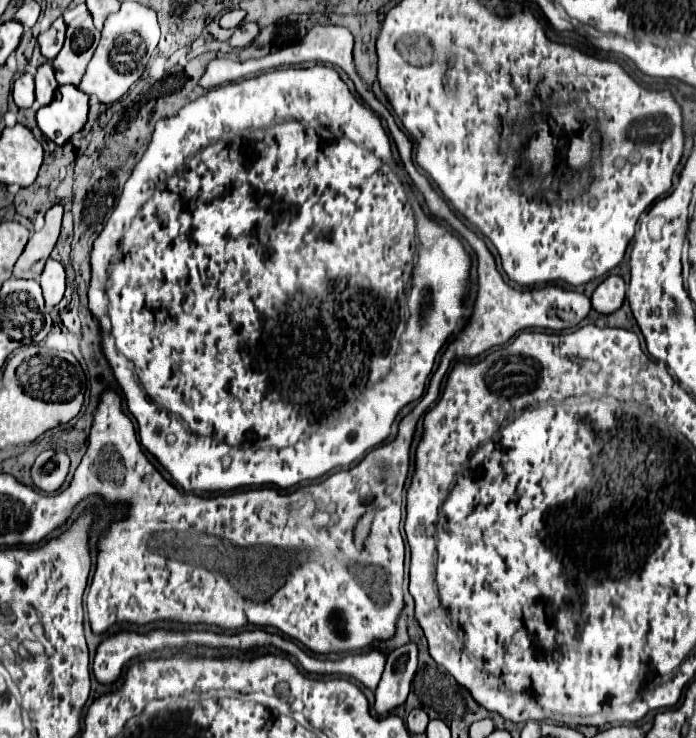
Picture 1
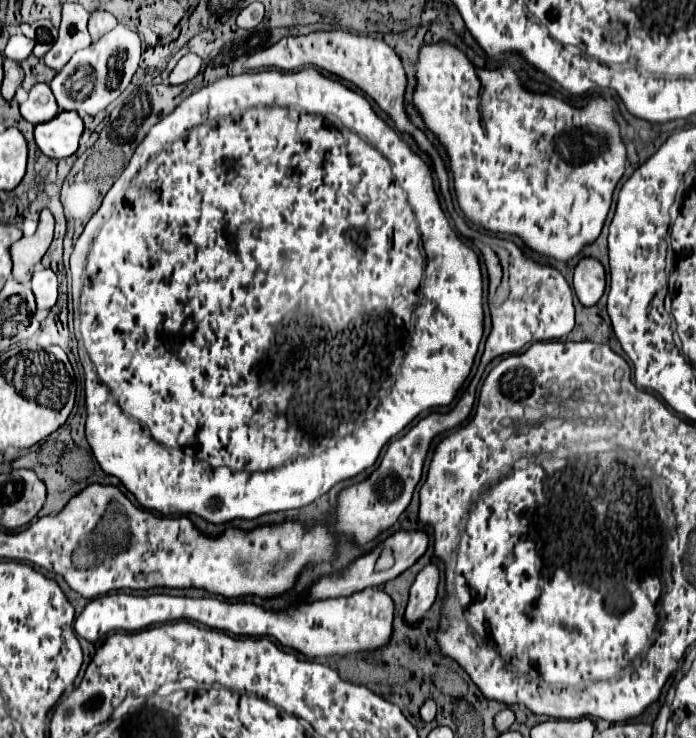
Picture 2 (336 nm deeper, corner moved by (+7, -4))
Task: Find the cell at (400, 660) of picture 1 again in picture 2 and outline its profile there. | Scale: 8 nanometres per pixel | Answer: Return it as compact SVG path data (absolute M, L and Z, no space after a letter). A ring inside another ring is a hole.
M429 564L417 574L411 586L409 604L405 610L407 622L417 622L425 616L425 612L431 608L431 604L437 598L437 586L439 586L439 568L435 564Z

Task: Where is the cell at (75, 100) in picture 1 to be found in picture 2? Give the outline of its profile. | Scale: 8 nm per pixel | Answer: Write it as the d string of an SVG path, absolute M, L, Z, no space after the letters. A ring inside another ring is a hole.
M61 112L53 120L35 126L35 142L49 158L69 158L79 148L83 120L77 112Z

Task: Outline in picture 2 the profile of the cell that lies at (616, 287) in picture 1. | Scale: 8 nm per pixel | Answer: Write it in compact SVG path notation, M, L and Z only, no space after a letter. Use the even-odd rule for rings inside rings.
M581 258L575 266L573 288L583 306L593 306L605 292L605 270L595 258Z

